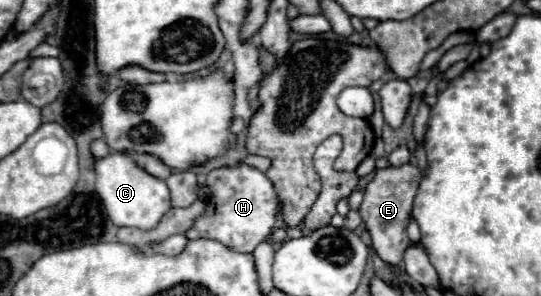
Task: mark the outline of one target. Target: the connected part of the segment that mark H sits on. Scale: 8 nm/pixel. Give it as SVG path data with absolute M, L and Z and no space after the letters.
M241 161L239 165L219 167L207 173L205 185L209 187L211 195L205 203L203 215L197 217L191 229L185 233L187 239L217 239L231 249L251 253L261 241L271 237L279 213L279 197L275 185L263 171Z

